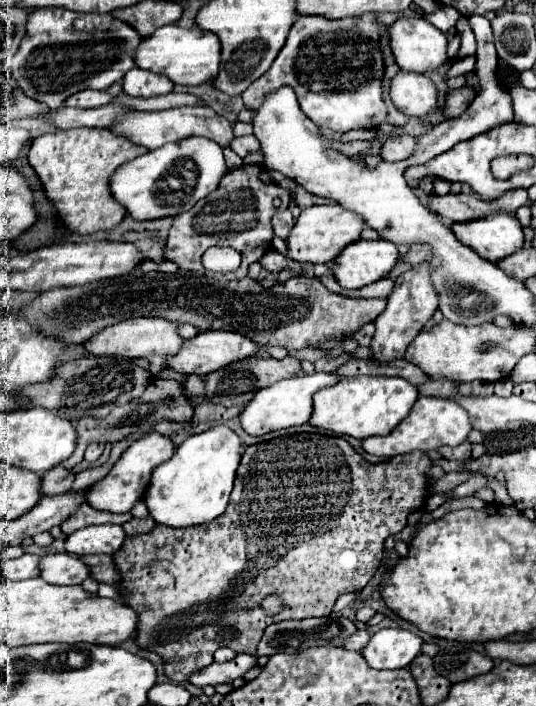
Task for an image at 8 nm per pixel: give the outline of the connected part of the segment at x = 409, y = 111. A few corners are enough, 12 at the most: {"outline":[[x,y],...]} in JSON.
{"outline":[[400,70],[390,100],[406,116],[426,116],[436,106],[434,82]]}

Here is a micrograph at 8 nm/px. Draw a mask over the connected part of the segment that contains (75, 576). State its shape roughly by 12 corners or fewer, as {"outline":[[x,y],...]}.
{"outline":[[72,554],[42,556],[40,578],[80,584],[88,568]]}

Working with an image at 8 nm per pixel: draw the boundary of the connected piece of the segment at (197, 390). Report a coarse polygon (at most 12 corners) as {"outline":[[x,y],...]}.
{"outline":[[188,376],[184,388],[192,396],[204,394],[204,382],[200,376]]}

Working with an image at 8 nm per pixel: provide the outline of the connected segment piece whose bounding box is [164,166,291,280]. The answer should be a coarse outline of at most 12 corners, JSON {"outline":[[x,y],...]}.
{"outline":[[264,166],[230,170],[174,218],[164,260],[214,276],[210,246],[248,266],[272,248],[272,200],[291,194]]}

